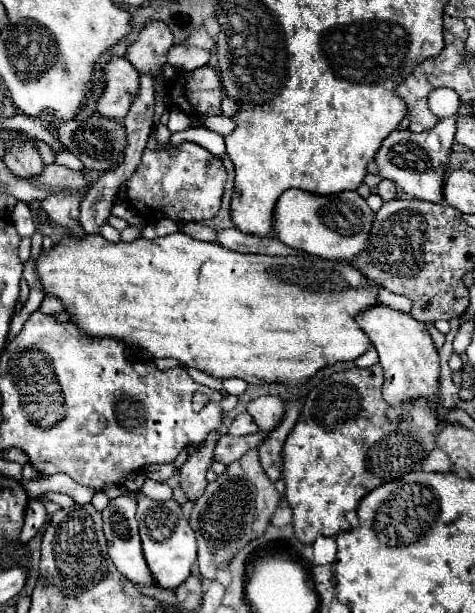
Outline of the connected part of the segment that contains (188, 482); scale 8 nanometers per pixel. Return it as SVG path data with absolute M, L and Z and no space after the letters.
M218 430L208 434L204 444L194 454L190 454L188 462L180 468L180 486L192 504L196 502L196 498L200 494L204 494L204 490L208 486L206 472L210 470L210 466L214 462L214 448L216 448L216 442L220 436L222 434Z

